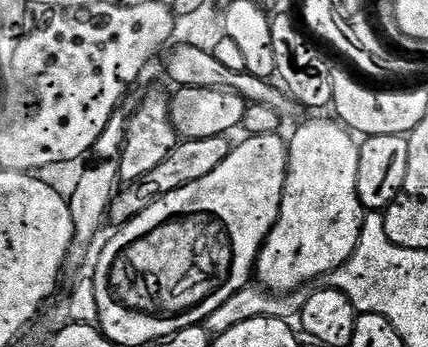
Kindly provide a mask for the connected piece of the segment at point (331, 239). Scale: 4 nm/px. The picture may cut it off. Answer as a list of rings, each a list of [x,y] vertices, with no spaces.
[[[336,118],[330,119],[309,119],[293,136],[288,136],[287,146],[289,148],[289,173],[285,177],[285,188],[283,189],[283,197],[281,198],[281,212],[275,221],[275,225],[271,229],[271,233],[265,238],[265,243],[261,247],[261,252],[257,258],[255,268],[255,279],[264,290],[274,293],[288,293],[290,291],[299,291],[308,288],[312,279],[327,277],[336,267],[342,267],[349,258],[355,253],[355,245],[361,236],[361,222],[367,214],[364,207],[359,201],[359,193],[355,180],[359,177],[359,143],[355,138],[354,132],[348,127],[342,125]]]

